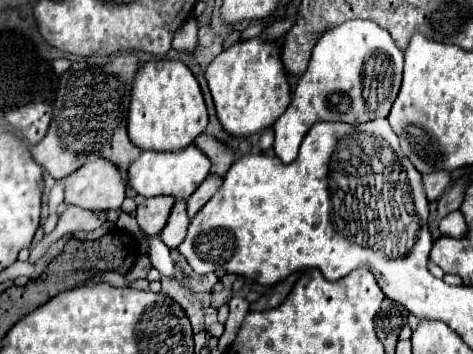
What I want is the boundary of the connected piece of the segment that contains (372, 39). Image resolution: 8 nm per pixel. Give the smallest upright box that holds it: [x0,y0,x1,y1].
[274,19,404,163]

